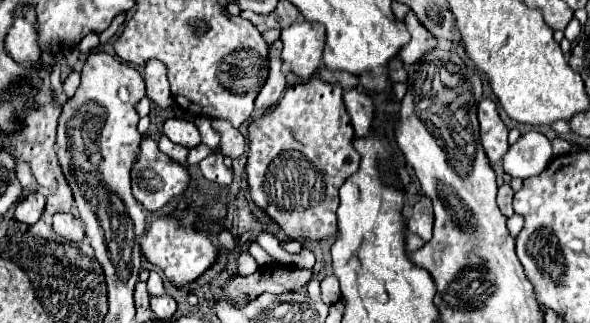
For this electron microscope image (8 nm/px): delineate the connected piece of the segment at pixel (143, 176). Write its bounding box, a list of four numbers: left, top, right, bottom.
[132,137,190,211]

